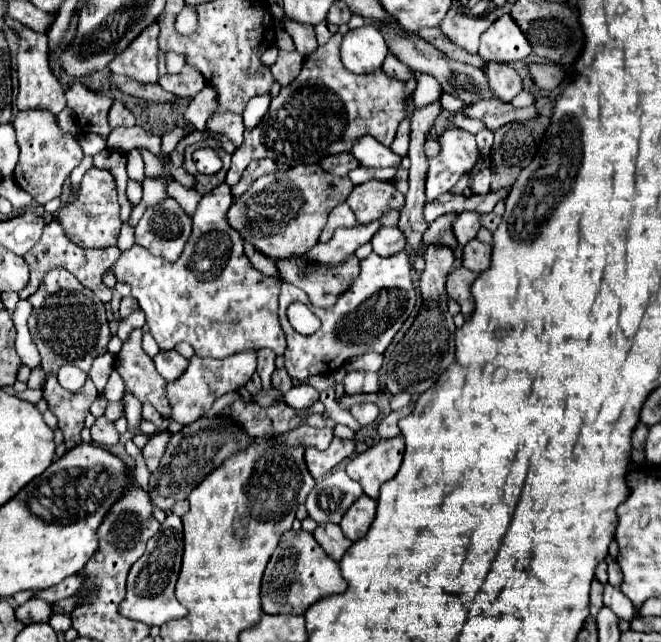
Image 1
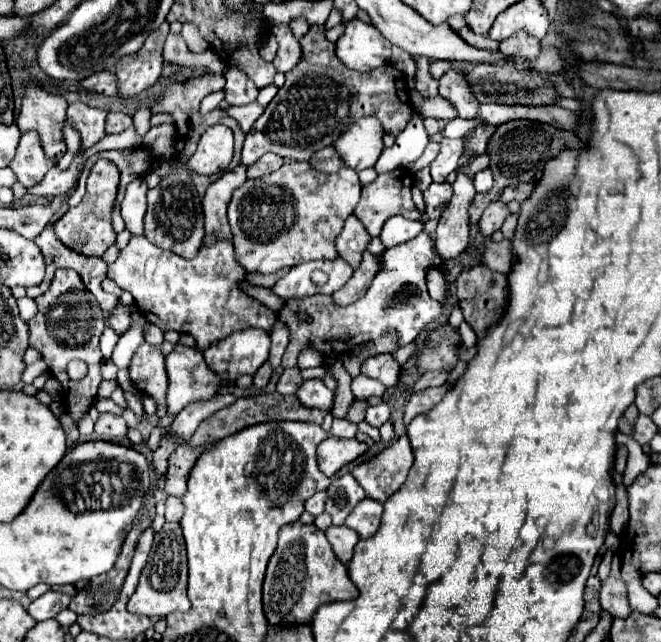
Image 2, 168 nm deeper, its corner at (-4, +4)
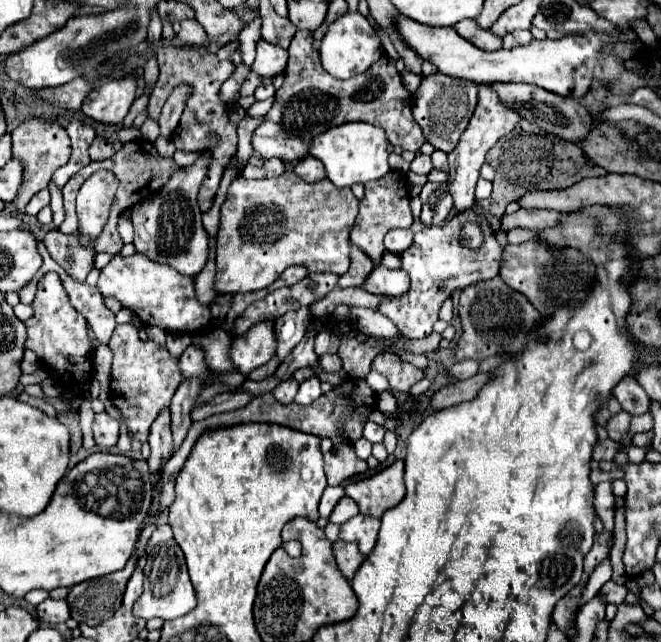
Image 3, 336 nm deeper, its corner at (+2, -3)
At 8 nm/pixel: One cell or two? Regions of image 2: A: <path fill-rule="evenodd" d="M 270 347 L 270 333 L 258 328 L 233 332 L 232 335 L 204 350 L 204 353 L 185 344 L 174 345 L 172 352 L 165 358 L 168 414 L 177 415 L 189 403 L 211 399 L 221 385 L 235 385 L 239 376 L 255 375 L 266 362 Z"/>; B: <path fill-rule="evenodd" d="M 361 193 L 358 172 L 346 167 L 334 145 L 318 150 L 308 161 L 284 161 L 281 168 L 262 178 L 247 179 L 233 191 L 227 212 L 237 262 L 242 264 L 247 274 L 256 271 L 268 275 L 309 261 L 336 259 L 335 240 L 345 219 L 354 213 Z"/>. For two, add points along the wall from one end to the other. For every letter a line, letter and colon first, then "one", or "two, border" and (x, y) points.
A: two, border (204, 353), (204, 361), (215, 374), (220, 385)
B: two, border (308, 160), (317, 170), (327, 173), (345, 167)

